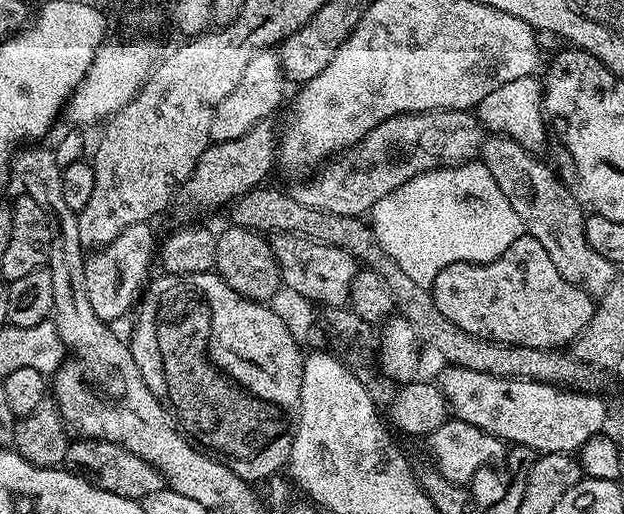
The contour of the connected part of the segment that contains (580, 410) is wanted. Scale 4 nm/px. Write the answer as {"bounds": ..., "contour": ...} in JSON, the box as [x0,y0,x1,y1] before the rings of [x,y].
{"bounds":[439,365,605,454],"contour":[[[458,365],[442,370],[439,384],[456,420],[479,427],[506,443],[532,449],[534,454],[576,454],[604,430],[605,401],[597,393],[523,381],[520,377],[496,377]]]}

